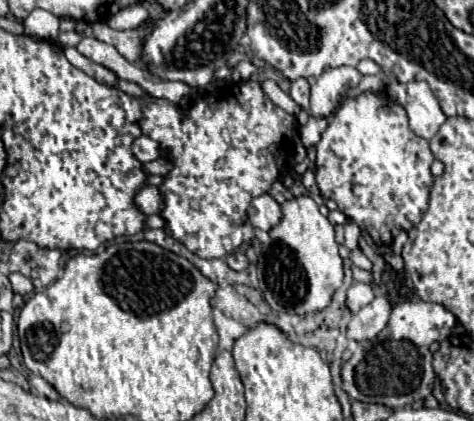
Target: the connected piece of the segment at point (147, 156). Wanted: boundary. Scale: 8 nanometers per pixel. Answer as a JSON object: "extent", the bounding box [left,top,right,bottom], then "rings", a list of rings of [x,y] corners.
{"extent":[132,135,160,163],"rings":[[[142,135],[138,137],[134,143],[132,143],[132,153],[142,161],[142,163],[148,163],[148,161],[156,161],[160,159],[160,143]]]}

